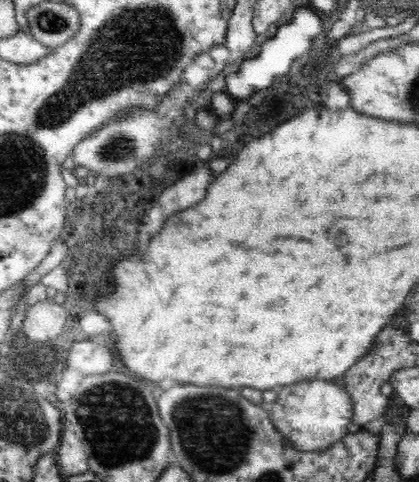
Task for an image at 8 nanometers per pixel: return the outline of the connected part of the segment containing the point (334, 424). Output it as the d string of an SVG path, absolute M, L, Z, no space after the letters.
M306 379L304 382L296 382L277 390L278 397L273 403L267 405L268 418L272 419L272 426L280 431L292 447L298 451L315 451L334 444L336 440L342 440L346 436L348 426L352 424L352 399L348 399L348 391L336 384L334 379Z

